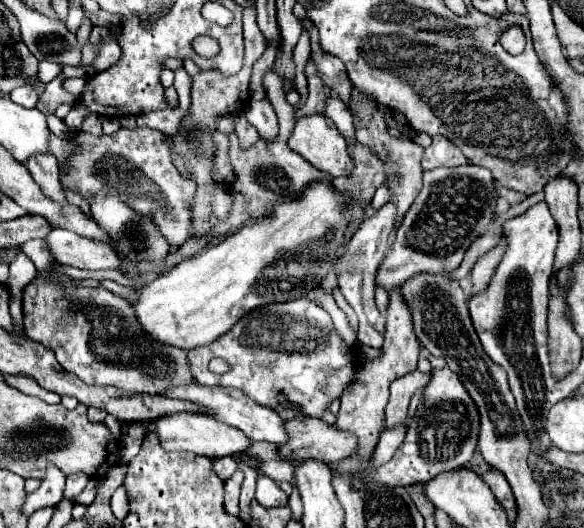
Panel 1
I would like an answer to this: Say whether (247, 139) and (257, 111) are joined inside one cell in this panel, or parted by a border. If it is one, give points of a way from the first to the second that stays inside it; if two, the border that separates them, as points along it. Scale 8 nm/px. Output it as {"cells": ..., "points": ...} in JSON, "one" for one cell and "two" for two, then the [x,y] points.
{"cells":"two","points":[[244,113],[245,119],[258,131],[259,139]]}

